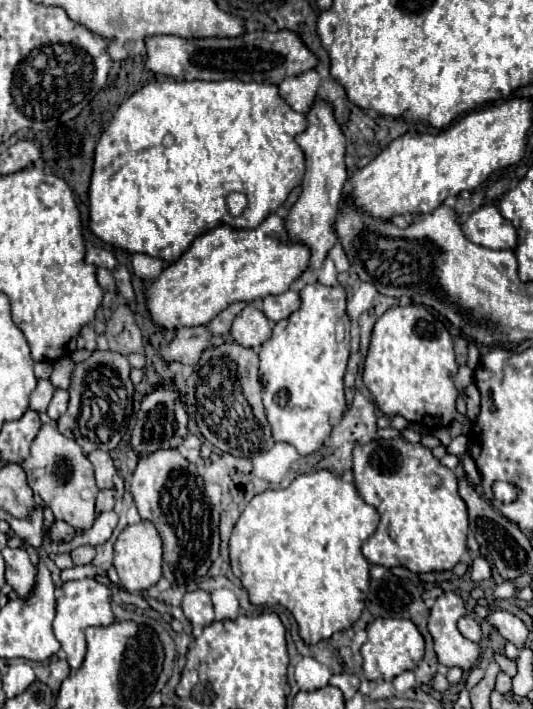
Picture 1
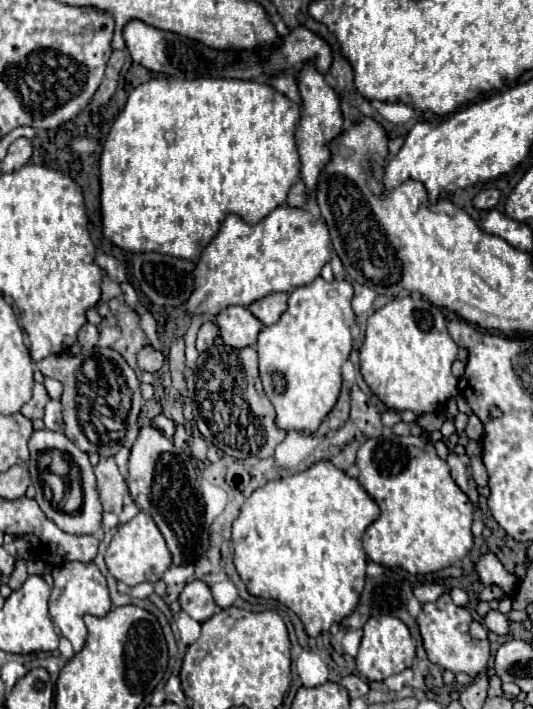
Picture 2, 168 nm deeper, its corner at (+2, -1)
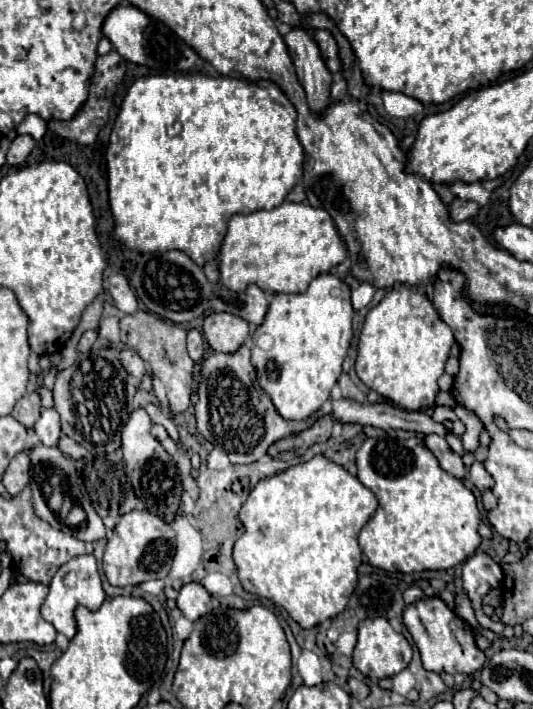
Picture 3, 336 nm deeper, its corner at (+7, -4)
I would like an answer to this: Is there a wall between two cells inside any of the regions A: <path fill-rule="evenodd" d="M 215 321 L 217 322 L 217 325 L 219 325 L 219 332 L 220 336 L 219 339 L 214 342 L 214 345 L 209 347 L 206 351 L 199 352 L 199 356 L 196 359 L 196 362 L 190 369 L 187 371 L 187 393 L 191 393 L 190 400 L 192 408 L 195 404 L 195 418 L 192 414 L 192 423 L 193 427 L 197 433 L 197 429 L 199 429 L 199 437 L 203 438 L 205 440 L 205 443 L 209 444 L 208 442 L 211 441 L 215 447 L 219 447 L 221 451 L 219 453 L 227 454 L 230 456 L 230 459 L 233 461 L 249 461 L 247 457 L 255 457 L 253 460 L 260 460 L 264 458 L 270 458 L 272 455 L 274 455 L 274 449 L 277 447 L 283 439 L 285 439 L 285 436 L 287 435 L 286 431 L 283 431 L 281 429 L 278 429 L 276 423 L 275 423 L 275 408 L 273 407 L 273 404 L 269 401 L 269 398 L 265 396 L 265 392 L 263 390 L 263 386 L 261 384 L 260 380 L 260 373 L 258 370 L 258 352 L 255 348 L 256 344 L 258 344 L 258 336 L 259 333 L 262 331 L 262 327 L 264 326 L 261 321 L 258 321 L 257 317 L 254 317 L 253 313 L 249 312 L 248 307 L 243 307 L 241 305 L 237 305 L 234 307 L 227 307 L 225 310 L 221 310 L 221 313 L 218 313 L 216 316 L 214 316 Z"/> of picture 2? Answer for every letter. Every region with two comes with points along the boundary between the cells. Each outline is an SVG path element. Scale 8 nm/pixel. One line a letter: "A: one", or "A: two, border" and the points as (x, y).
A: two, border (219, 339), (225, 344), (236, 348), (254, 347)

